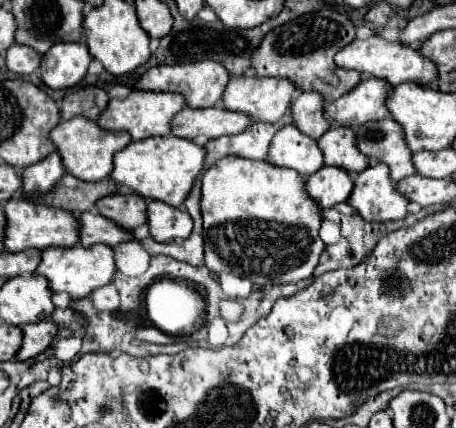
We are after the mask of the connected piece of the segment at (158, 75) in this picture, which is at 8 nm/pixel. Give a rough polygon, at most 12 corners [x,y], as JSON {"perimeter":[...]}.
{"perimeter":[[216,61],[158,65],[138,89],[174,91],[216,107],[230,73]]}

